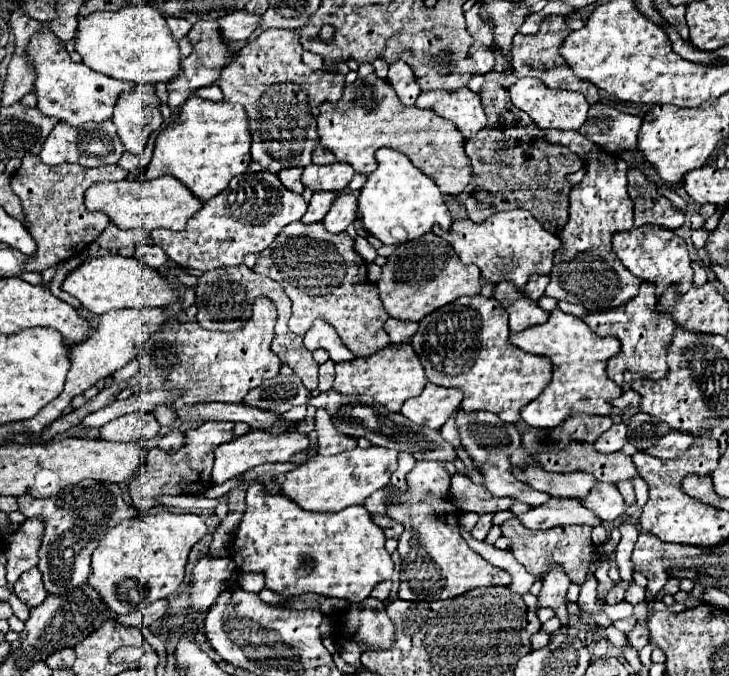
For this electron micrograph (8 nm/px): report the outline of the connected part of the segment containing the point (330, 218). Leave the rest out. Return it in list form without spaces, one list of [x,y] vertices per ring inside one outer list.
[[[338,194],[322,222],[330,234],[340,234],[346,230],[350,222],[354,222],[356,210],[358,210],[356,194]]]

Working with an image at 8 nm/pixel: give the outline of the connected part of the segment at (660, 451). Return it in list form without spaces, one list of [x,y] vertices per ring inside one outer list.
[[[668,432],[652,448],[648,448],[644,452],[652,454],[656,458],[676,458],[678,454],[686,452],[686,446],[690,446],[692,440],[694,440],[692,434],[674,434],[674,432]]]

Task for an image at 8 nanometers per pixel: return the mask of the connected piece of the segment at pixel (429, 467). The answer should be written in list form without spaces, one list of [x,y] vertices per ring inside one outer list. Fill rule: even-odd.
[[[416,462],[416,466],[410,470],[406,476],[410,490],[404,494],[398,494],[392,490],[392,496],[400,500],[400,504],[390,504],[388,506],[388,516],[392,520],[398,520],[404,524],[404,532],[398,538],[398,552],[402,558],[402,572],[400,572],[400,592],[398,596],[402,600],[444,600],[444,598],[456,598],[462,596],[468,590],[480,588],[480,586],[508,586],[510,584],[510,574],[490,566],[480,554],[468,548],[466,540],[458,532],[458,514],[454,504],[446,498],[448,488],[450,488],[450,474],[446,468],[438,462]]]

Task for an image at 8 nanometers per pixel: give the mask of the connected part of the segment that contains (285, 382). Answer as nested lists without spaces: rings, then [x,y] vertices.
[[[278,374],[262,382],[258,388],[250,390],[242,404],[280,416],[294,406],[306,404],[310,398],[312,398],[310,390],[306,390],[306,386],[296,374],[290,374],[290,376]]]

